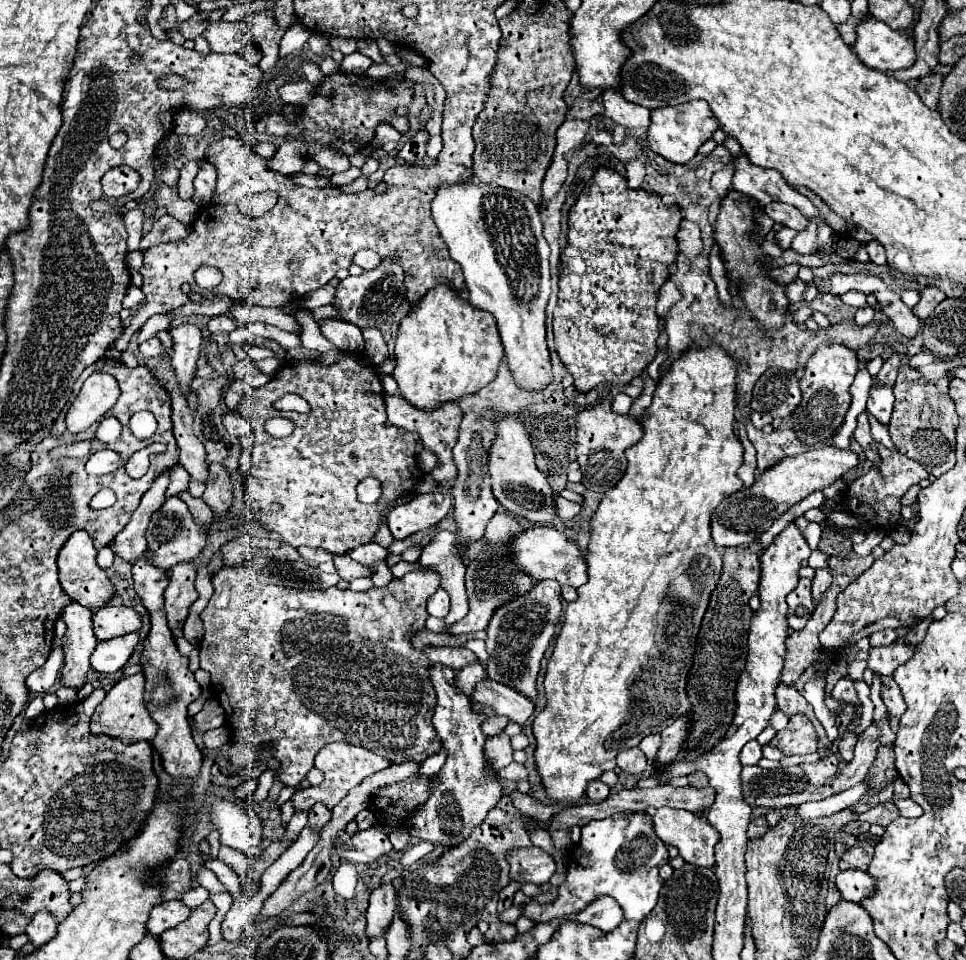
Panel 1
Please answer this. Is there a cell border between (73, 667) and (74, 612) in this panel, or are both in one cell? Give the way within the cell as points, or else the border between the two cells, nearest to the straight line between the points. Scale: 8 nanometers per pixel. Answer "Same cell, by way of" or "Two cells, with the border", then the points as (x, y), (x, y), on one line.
Same cell, by way of (76, 642)

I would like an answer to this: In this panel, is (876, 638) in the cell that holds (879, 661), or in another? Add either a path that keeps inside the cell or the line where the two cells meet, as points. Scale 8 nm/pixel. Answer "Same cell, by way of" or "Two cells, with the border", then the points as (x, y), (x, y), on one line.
Two cells, with the border (872, 647), (889, 646), (890, 644), (893, 644), (894, 642), (900, 640)

